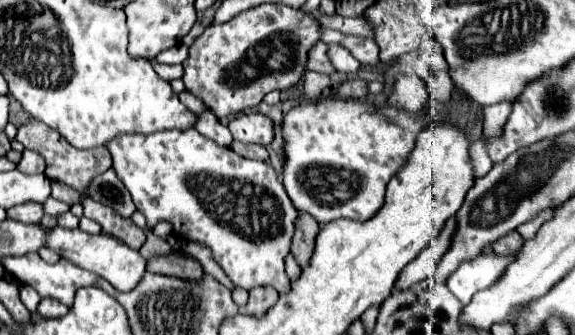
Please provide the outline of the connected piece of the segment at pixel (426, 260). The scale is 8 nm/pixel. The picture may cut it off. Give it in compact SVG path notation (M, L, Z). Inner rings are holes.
M452 217L450 221L446 221L446 227L442 229L440 237L430 241L422 249L422 253L402 269L400 277L394 283L394 289L396 291L410 289L410 285L414 285L414 283L418 283L418 281L422 281L426 277L432 277L438 263L440 263L440 259L442 259L442 255L450 249L450 239L452 239L454 231L456 231L456 219Z

